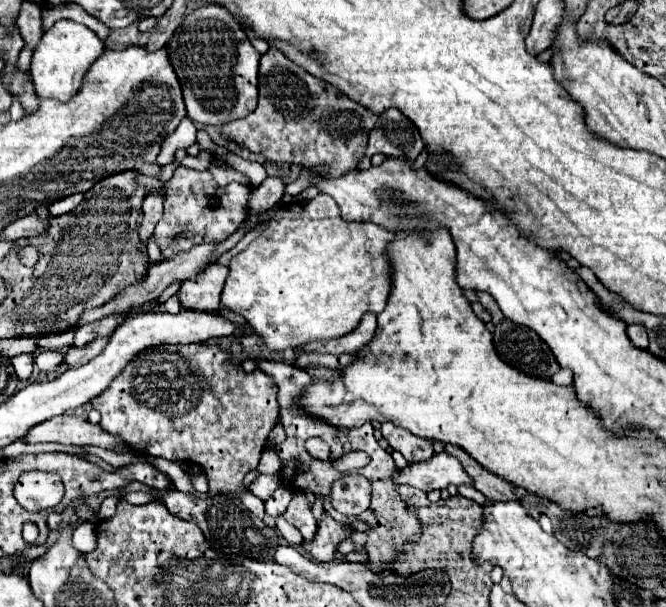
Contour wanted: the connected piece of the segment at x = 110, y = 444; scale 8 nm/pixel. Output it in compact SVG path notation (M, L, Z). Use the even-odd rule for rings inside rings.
M55 416L27 432L23 442L63 442L63 444L79 444L79 446L99 446L113 450L123 440L113 438L99 426L93 426L87 420L77 416Z

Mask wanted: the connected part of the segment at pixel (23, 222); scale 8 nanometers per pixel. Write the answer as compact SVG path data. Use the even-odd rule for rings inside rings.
M29 214L27 218L19 218L15 224L9 224L1 234L7 234L7 238L11 238L11 240L37 236L37 234L43 234L49 220L51 220L51 216L39 218L37 214Z

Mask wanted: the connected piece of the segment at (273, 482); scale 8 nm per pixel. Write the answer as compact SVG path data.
M261 474L251 486L251 494L255 494L261 500L271 498L271 494L279 488L279 474Z

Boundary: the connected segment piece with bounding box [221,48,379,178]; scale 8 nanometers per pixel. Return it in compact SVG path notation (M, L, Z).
M269 48L259 66L259 106L245 118L221 128L221 136L273 162L301 164L305 168L337 178L355 170L367 150L367 138L377 114L347 98L341 90L311 76L287 60L279 50Z

